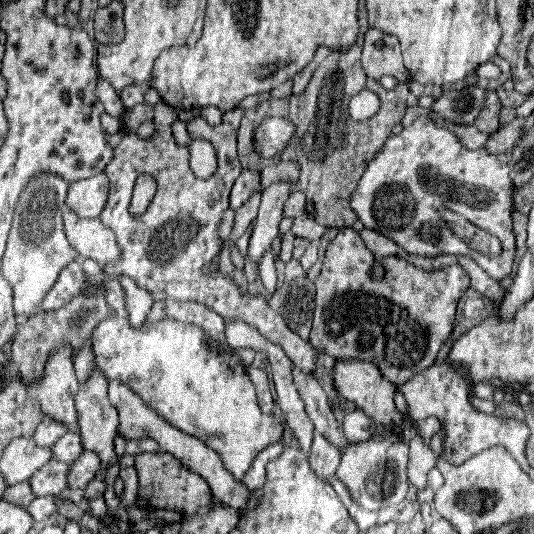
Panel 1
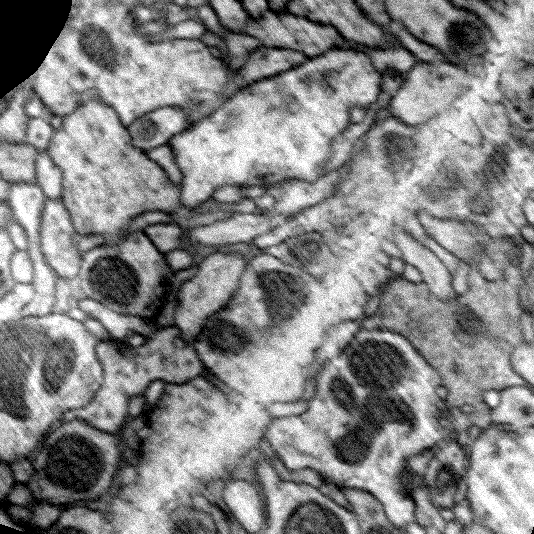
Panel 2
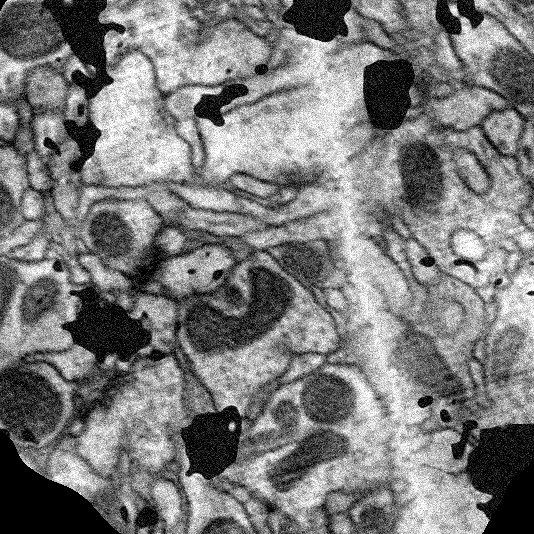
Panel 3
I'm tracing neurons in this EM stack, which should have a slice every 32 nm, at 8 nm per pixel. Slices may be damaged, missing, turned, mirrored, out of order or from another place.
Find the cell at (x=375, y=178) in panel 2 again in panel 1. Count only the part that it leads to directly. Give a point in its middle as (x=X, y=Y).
(x=164, y=250)

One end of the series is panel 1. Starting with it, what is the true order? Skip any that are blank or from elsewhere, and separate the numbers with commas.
1, 3, 2

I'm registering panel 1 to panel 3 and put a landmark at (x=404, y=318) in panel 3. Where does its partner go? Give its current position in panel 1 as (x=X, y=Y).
(x=299, y=168)

